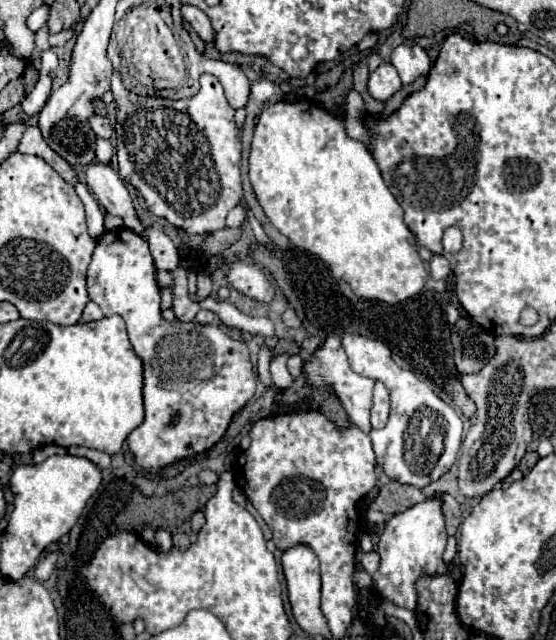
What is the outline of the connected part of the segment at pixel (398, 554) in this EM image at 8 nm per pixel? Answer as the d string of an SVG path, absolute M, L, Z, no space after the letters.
M438 498L426 500L424 504L416 504L414 508L408 508L406 512L392 516L386 522L386 528L376 548L376 552L380 554L380 568L376 570L376 574L372 574L374 586L380 592L380 596L394 602L400 608L416 610L418 578L446 574L446 564L442 560L446 540L448 540L448 534L444 528L444 518L440 512Z

